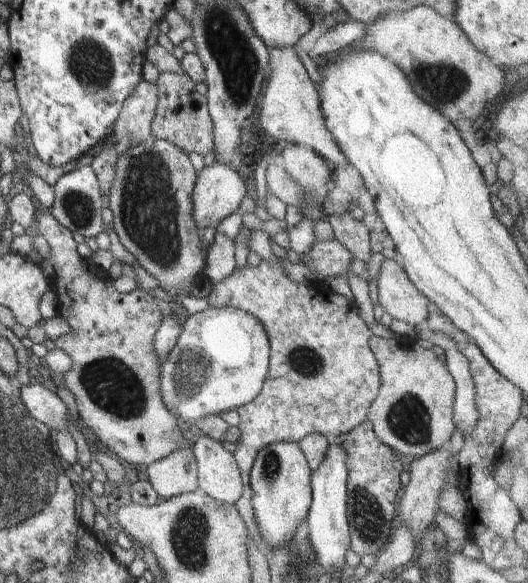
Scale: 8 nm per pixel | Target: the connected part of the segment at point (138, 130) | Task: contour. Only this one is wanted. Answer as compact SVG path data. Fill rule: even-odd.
M140 81L136 90L123 102L122 110L113 126L114 137L118 140L128 138L130 146L150 140L157 102L156 85Z

